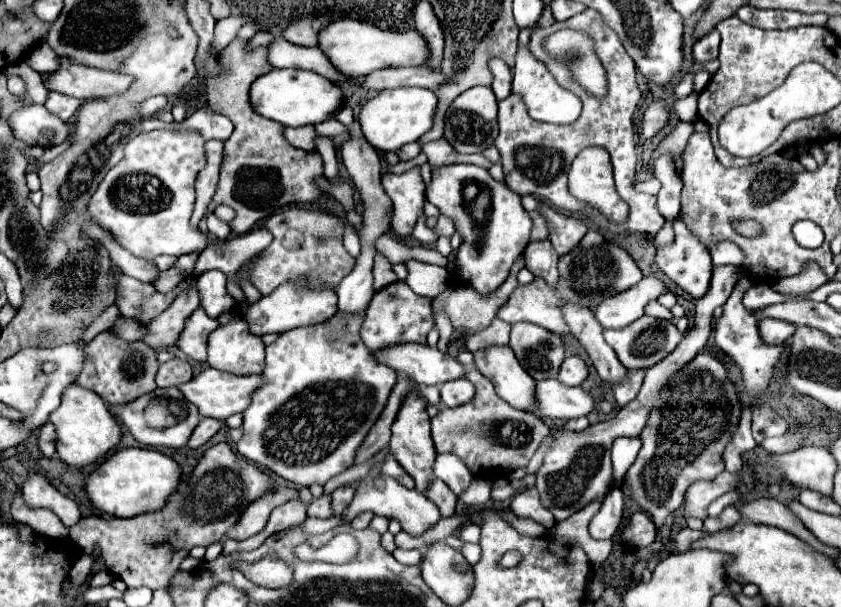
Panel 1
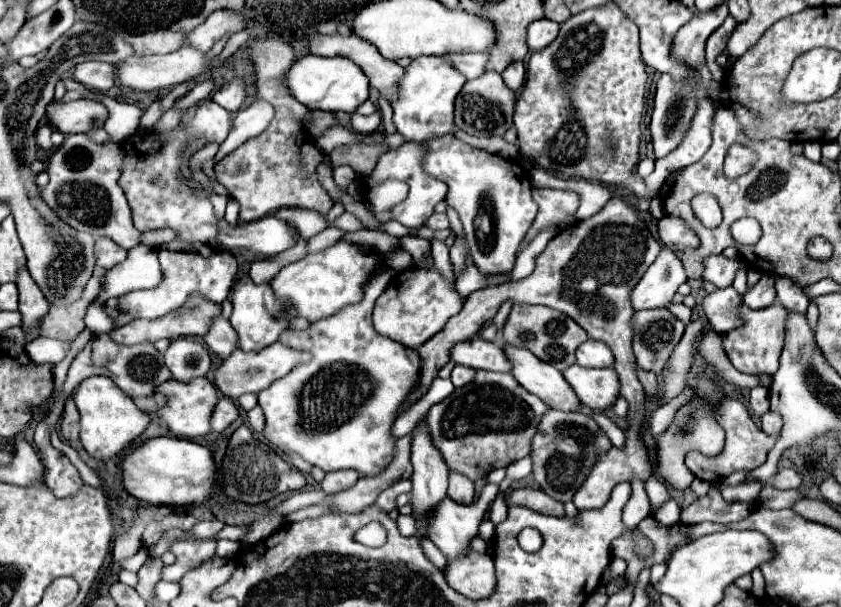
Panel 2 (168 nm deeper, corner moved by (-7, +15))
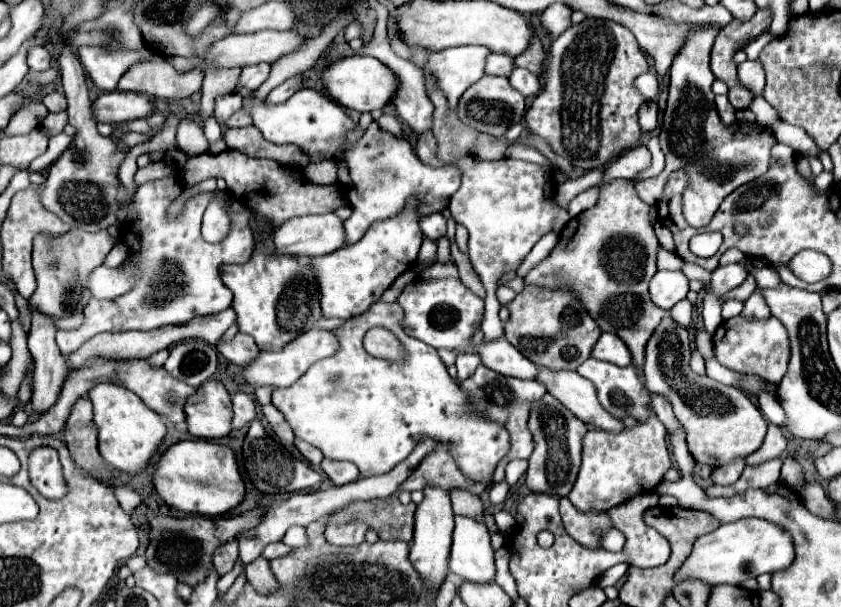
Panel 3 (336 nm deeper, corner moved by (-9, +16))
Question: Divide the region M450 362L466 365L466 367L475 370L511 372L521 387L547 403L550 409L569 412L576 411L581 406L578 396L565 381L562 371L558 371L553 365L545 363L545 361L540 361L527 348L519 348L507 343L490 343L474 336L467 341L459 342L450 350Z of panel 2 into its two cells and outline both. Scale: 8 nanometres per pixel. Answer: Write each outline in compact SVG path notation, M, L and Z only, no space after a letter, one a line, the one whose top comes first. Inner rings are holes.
M478 336L459 342L450 350L450 362L466 365L475 370L510 372L511 363L507 360L501 344L490 343Z
M501 343L507 360L511 363L511 375L521 387L536 395L556 411L576 411L581 406L578 396L565 381L562 371L540 361L529 349Z

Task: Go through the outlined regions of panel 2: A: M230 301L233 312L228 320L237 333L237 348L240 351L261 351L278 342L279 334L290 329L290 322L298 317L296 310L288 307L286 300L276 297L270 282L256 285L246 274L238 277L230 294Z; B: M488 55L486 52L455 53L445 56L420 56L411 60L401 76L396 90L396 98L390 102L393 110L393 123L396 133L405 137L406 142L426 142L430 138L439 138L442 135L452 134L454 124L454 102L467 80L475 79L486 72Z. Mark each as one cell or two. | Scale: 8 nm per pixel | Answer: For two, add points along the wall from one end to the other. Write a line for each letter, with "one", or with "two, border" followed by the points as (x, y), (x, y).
A: one
B: two, border (443, 56), (455, 68), (468, 79)

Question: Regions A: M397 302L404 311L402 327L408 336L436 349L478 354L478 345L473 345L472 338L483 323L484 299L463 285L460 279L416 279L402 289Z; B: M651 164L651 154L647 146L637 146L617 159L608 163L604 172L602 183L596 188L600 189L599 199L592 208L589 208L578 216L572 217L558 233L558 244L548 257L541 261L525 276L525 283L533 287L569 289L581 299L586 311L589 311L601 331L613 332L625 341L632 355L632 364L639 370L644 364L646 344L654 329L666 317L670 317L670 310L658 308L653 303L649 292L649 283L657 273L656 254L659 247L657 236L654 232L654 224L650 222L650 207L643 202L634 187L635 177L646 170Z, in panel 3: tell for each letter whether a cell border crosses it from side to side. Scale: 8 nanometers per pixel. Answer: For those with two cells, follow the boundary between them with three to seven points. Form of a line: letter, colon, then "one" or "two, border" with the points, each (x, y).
A: one
B: two, border (633, 181), (628, 178), (613, 178), (603, 183), (600, 188)

